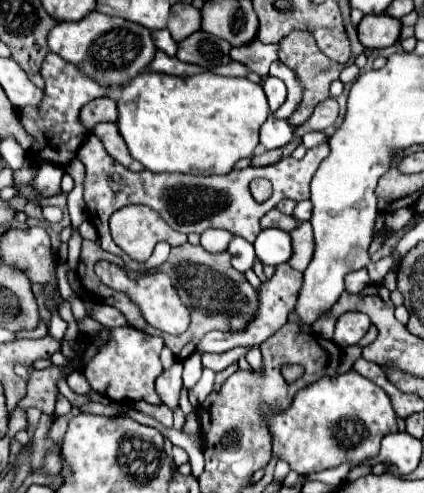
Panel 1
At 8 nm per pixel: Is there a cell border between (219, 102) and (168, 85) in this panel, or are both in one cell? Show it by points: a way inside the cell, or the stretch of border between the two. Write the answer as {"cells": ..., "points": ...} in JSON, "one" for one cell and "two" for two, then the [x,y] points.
{"cells":"one","points":[[194,95],[177,80]]}

